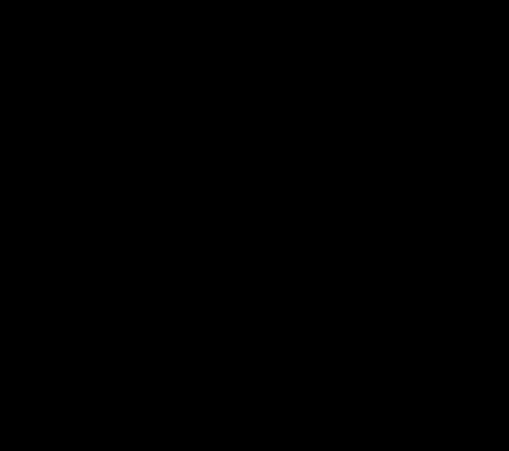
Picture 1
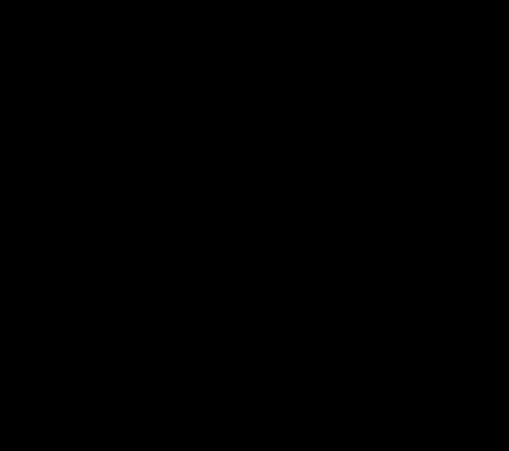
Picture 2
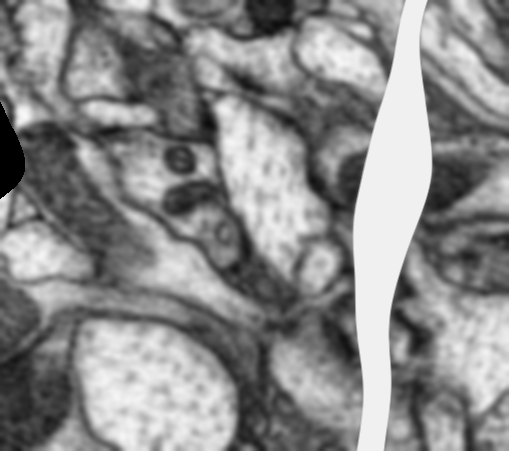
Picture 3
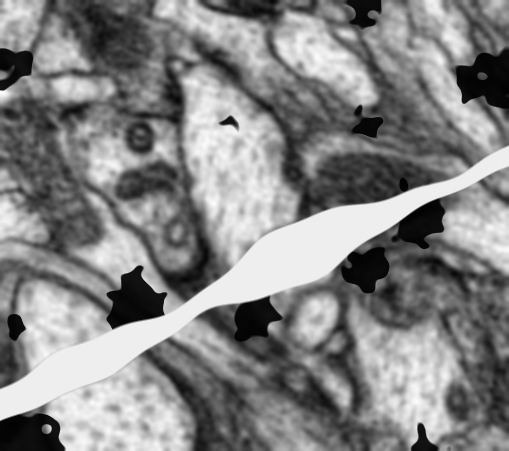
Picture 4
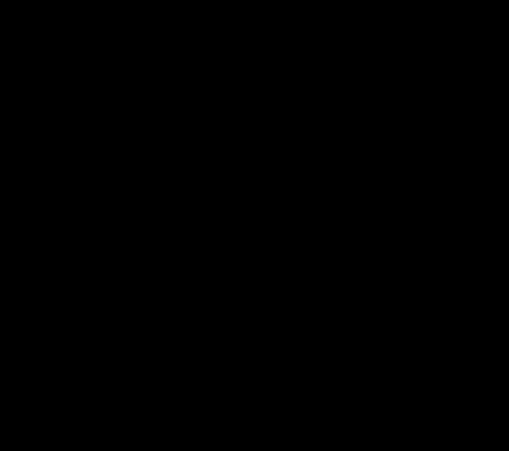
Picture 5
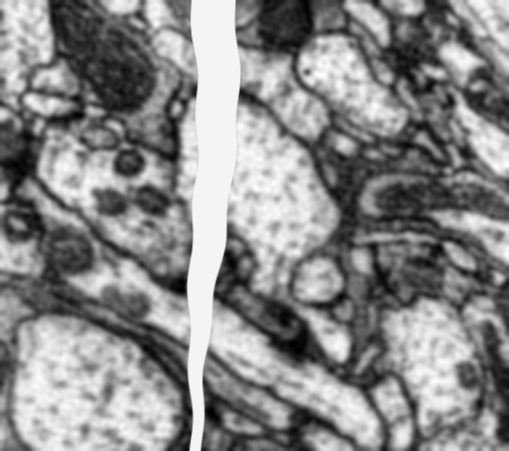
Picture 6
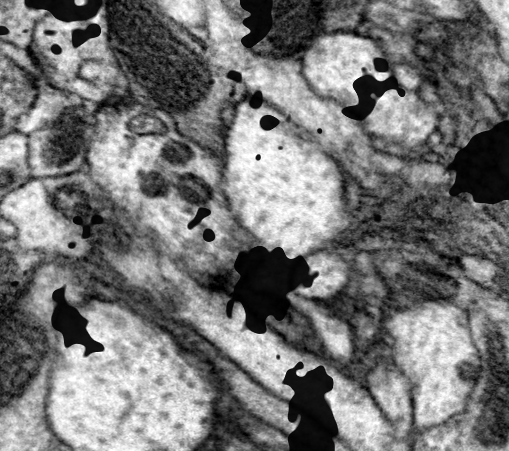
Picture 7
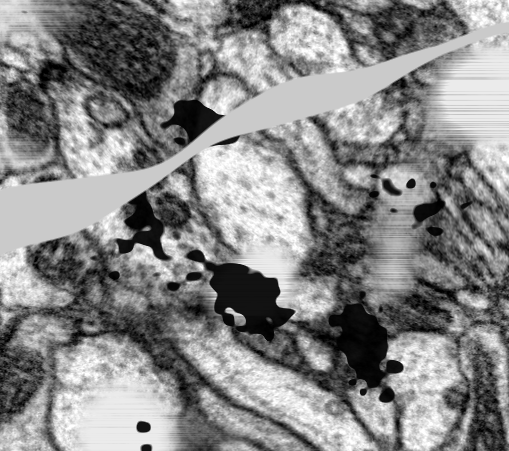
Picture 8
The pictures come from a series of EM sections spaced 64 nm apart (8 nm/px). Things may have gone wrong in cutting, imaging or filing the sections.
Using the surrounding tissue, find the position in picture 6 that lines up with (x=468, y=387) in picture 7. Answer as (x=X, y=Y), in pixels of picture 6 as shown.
(x=471, y=390)

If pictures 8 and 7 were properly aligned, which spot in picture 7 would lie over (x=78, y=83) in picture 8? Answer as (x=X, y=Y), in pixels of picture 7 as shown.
(x=129, y=108)

